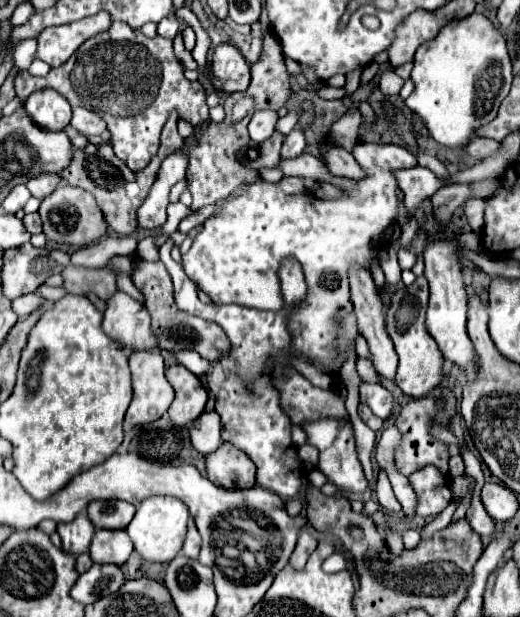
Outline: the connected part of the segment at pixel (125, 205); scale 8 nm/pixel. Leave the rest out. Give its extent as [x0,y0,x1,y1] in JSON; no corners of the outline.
[61,114,183,234]

